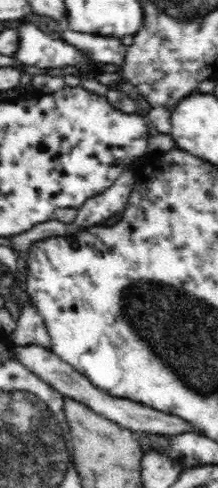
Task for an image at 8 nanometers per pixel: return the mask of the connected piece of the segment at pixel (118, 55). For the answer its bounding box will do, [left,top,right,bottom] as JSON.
[50,29,127,65]

